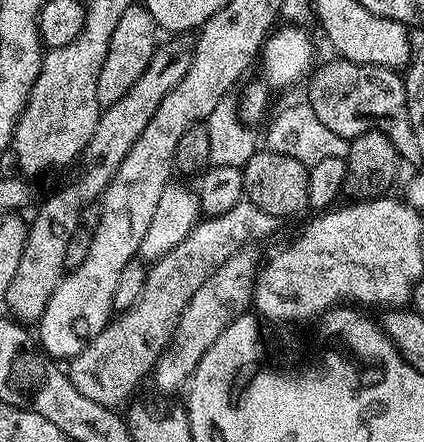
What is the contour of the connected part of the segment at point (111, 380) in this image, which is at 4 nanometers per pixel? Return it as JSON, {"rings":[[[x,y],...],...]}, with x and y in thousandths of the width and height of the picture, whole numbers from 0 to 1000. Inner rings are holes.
{"rings":[[[578,450],[542,468],[542,477],[524,477],[524,486],[483,489],[465,500],[448,532],[439,532],[439,541],[429,541],[410,568],[356,593],[325,676],[304,699],[267,715],[236,758],[200,778],[193,878],[203,903],[222,903],[222,912],[257,921],[283,921],[340,851],[347,844],[351,851],[366,837],[368,814],[406,769],[429,704],[448,676],[458,676],[458,658],[467,658],[467,649],[476,649],[476,640],[486,640],[486,631],[495,631],[495,622],[505,622],[505,613],[514,613],[533,586],[587,550],[604,550],[594,545],[637,534],[651,509],[653,491]]]}

